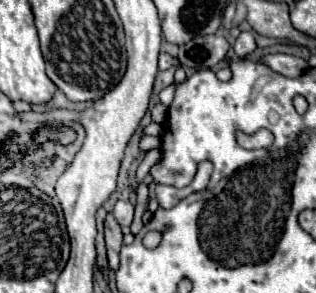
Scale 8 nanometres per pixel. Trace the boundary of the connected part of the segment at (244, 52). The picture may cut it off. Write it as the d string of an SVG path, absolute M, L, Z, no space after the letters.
M242 32L234 44L234 50L240 58L246 58L248 54L252 54L256 50L256 44L254 44L254 36L250 32Z

